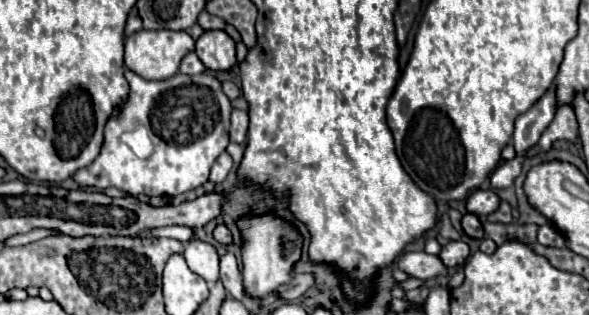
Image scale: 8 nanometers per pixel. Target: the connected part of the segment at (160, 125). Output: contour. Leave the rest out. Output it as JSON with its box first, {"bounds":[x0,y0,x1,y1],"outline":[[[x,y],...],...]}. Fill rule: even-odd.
{"bounds":[72,70,232,196],"outline":[[[126,70],[124,76],[130,84],[130,98],[114,114],[114,118],[110,118],[104,130],[104,146],[100,156],[90,166],[78,170],[72,176],[74,182],[80,186],[92,186],[96,190],[116,186],[130,196],[176,196],[202,186],[208,180],[214,160],[228,146],[232,104],[222,92],[220,82],[208,72],[196,76],[178,72],[166,80],[144,80],[132,70]],[[130,118],[150,122],[150,130],[154,130],[154,136],[158,136],[158,140],[154,140],[158,142],[158,150],[152,152],[154,146],[146,126],[138,124],[134,130],[122,134],[122,126],[126,126]],[[118,134],[122,134],[120,140],[128,144],[138,158],[146,158],[146,162],[138,162],[138,158],[134,158],[134,154],[130,154],[130,150],[118,142]]]}

